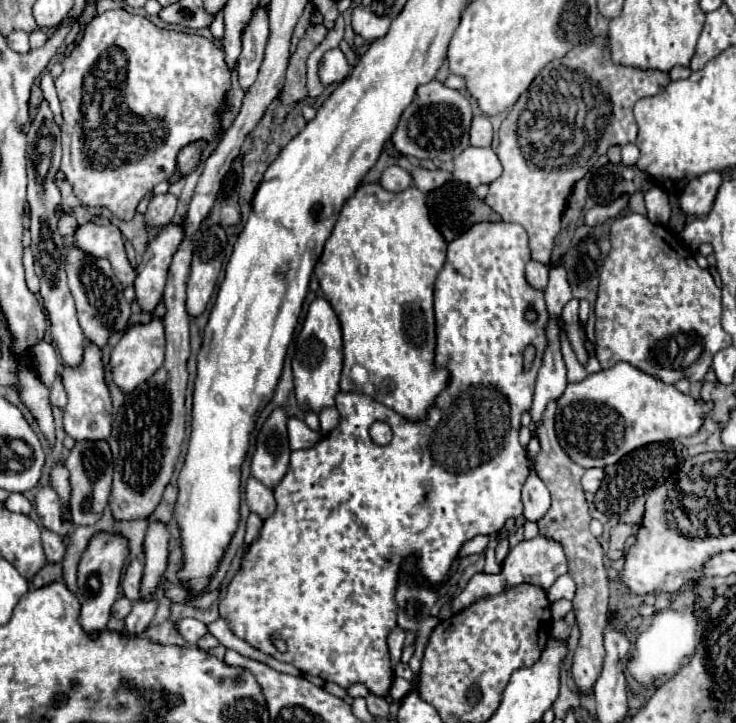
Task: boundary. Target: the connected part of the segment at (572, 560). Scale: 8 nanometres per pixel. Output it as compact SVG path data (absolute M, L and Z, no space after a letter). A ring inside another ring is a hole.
M551 401L545 409L543 425L537 429L537 433L541 437L541 453L535 461L535 469L537 469L539 477L543 479L543 483L547 485L547 489L551 491L551 501L553 501L549 511L539 519L539 533L551 541L557 541L563 547L567 561L569 561L569 575L577 583L573 609L577 615L577 625L579 625L581 637L579 637L579 645L577 645L575 657L573 657L573 679L579 689L589 693L589 691L593 691L595 679L599 677L603 657L605 657L603 629L605 629L605 623L609 617L609 595L611 595L609 593L609 575L607 575L607 567L603 563L603 557L605 557L603 547L589 531L589 521L591 521L589 503L587 503L585 491L581 487L581 477L583 477L585 469L581 465L577 465L575 461L571 461L569 455L559 445L559 439L555 433L555 411L557 411L557 403Z

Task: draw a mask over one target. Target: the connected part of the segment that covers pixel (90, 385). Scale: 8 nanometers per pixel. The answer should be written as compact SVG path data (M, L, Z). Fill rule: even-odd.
M85 341L83 347L83 361L75 367L63 365L61 379L69 397L69 403L65 407L65 417L63 425L67 435L71 435L75 441L97 441L97 439L107 439L111 435L111 393L105 381L105 365L103 365L103 351L91 341Z

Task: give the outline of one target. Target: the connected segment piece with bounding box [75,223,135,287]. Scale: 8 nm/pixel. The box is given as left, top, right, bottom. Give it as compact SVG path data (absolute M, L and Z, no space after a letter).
M87 223L81 225L75 231L75 245L79 249L85 249L87 253L93 253L95 257L105 257L111 261L113 271L117 275L117 279L127 287L133 283L135 279L135 271L129 265L127 257L125 257L125 249L123 249L123 235L119 233L119 229L115 225L95 225L95 223Z

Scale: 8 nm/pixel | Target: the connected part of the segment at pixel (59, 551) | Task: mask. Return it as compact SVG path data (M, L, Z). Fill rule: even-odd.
M43 529L43 547L45 547L45 555L49 563L61 563L65 557L65 541L61 537L57 537L57 533L49 533L47 529Z

